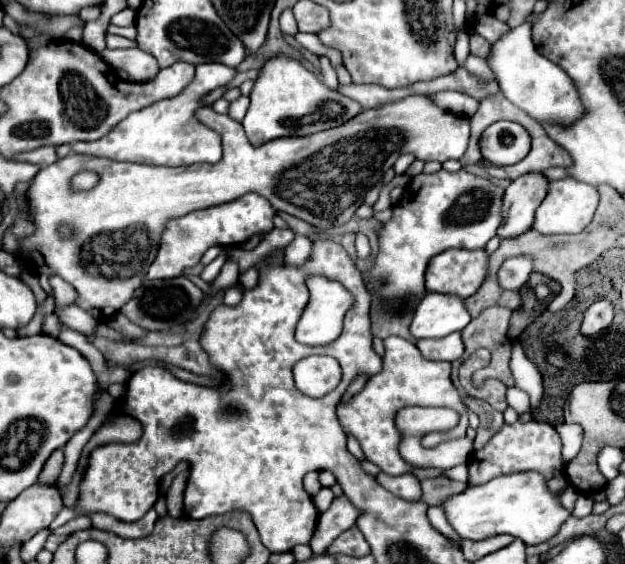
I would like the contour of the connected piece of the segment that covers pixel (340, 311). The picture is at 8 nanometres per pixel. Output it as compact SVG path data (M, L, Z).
M310 276L306 278L306 286L310 290L310 302L296 326L296 340L306 346L330 344L342 332L342 318L354 306L354 296L338 280L330 280L326 276Z

